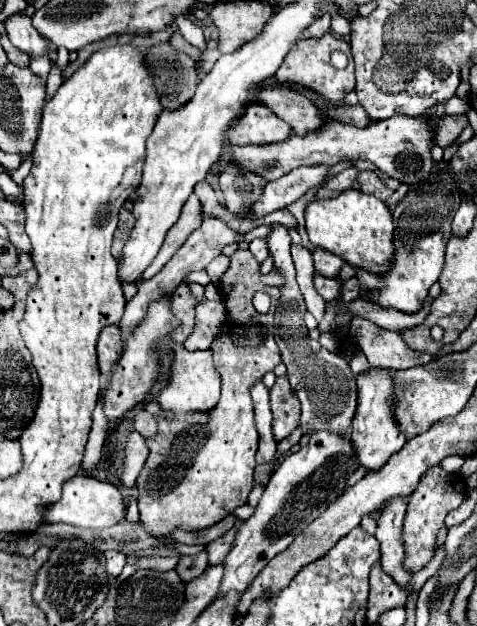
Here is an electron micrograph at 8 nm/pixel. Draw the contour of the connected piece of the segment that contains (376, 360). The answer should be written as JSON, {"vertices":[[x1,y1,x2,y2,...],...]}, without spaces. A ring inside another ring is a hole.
{"vertices":[[352,316,354,340,360,344,360,350,366,354,368,362,376,368,414,368,418,364,428,364,430,354,418,354,408,348,398,332,376,328,370,320]]}

